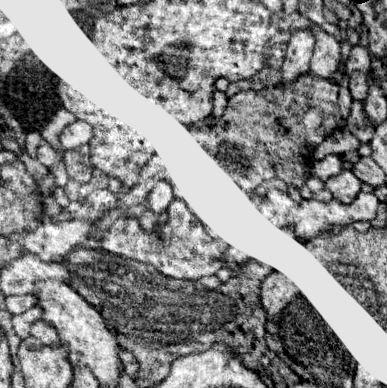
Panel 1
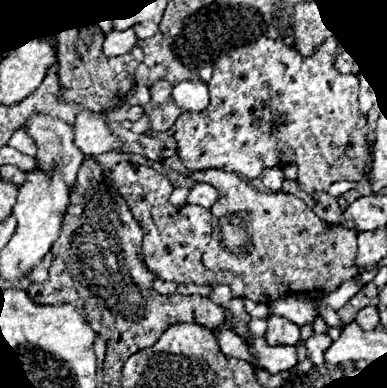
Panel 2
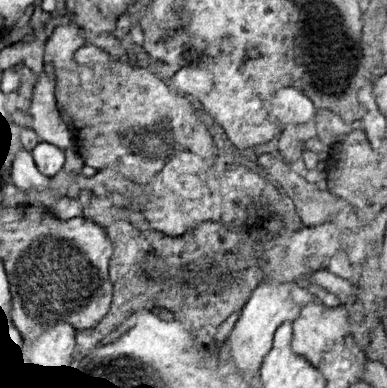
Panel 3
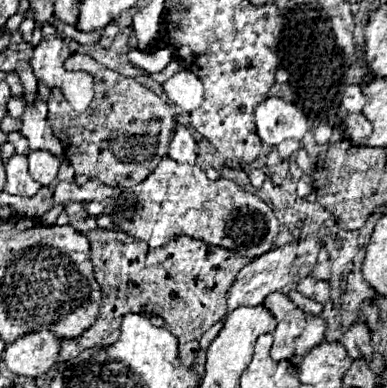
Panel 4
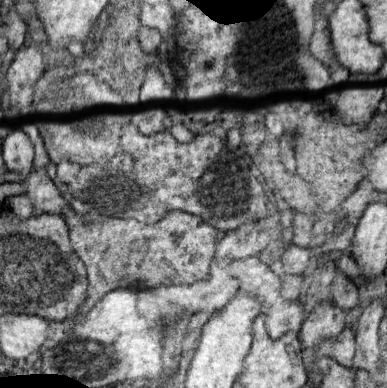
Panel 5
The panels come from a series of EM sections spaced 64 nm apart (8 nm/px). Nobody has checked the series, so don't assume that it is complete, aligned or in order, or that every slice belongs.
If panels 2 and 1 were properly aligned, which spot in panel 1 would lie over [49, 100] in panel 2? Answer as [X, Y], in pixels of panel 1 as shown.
[4, 257]

